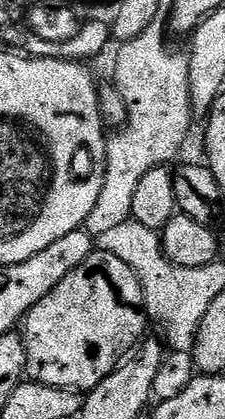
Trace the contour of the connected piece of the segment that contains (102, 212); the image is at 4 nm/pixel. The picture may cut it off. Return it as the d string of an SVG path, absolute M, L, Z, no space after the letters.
M157 21L151 23L142 33L138 33L138 37L121 42L120 52L116 55L116 76L114 82L118 93L122 93L122 101L126 101L126 109L128 110L128 124L125 125L123 131L113 134L108 140L108 168L106 169L106 177L102 181L102 193L98 193L98 205L94 205L94 209L90 213L90 217L86 217L83 230L89 231L92 236L101 235L108 232L117 225L122 225L122 221L132 218L132 210L134 209L134 192L138 190L138 181L142 181L142 177L146 177L146 173L150 173L150 169L155 167L163 167L171 164L171 159L179 153L184 147L184 142L188 139L188 134L192 131L192 119L194 120L194 112L192 110L192 102L190 101L190 69L188 68L188 56L183 50L175 51L168 44L168 39L164 36L163 22Z

